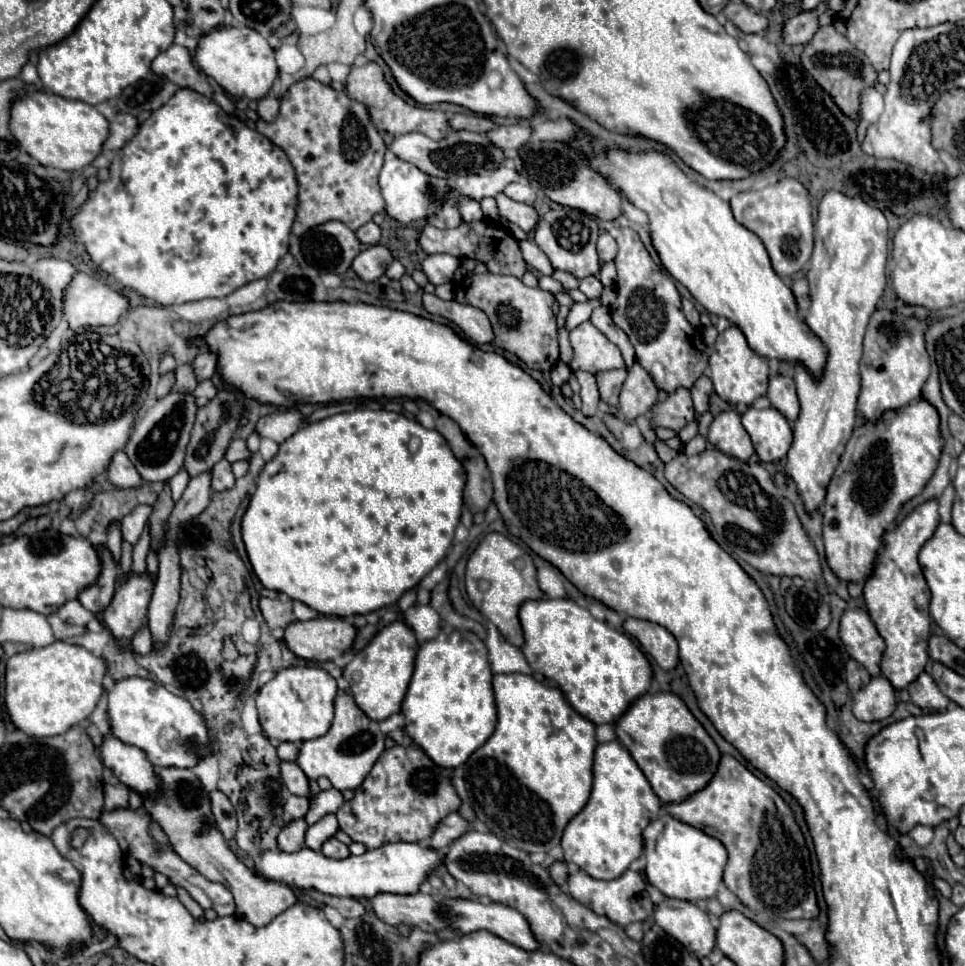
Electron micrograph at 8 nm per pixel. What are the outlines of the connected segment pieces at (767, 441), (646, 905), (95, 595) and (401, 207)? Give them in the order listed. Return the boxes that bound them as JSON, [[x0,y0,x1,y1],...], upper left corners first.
[[741,407,793,461],[567,869,653,927],[79,545,119,613],[379,157,447,223]]

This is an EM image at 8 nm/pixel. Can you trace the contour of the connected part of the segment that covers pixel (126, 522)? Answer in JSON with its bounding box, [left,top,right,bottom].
[121,505,153,545]

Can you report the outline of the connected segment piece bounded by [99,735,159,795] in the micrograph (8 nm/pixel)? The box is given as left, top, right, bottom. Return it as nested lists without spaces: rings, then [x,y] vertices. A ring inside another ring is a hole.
[[[103,735],[99,755],[105,767],[109,767],[121,783],[143,795],[157,791],[157,775],[145,753],[133,745],[121,743],[113,735]]]

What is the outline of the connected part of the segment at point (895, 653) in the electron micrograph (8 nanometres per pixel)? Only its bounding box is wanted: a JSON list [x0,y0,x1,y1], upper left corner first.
[863,501,939,691]

